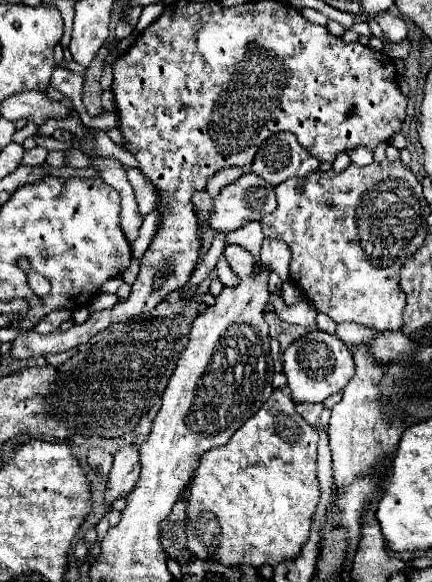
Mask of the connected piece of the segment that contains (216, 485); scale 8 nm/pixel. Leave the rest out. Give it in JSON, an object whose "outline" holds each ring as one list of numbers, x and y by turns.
{"outline":[[275,390,271,400,249,418,231,440,203,454,191,480,191,498,187,512,187,550,199,560,213,560,223,566,277,566,301,554,309,538,313,514,321,498,317,482,317,440,319,434,295,410,291,396]]}

